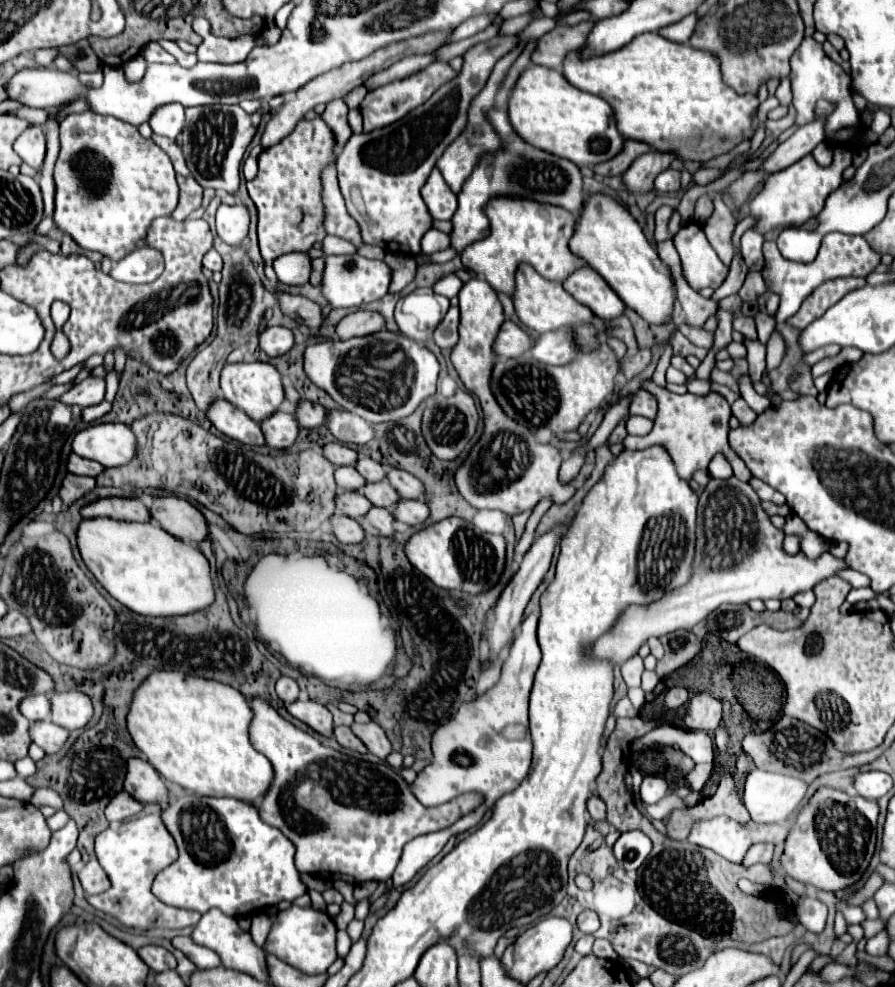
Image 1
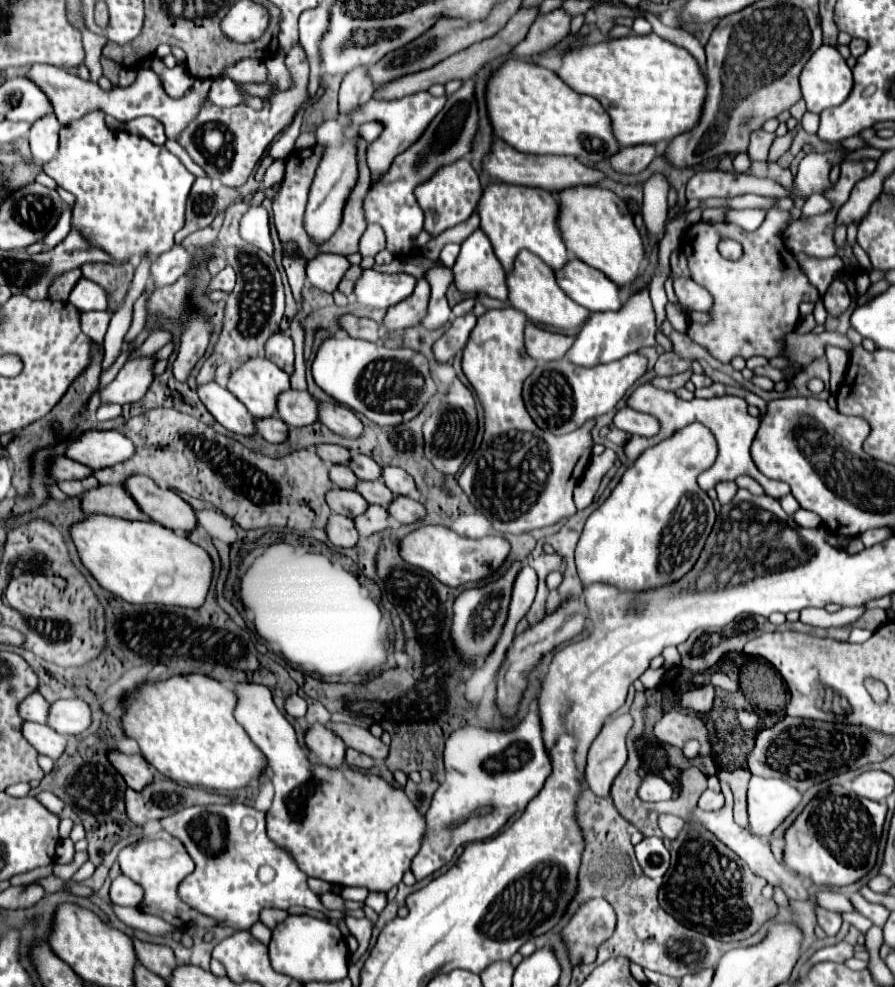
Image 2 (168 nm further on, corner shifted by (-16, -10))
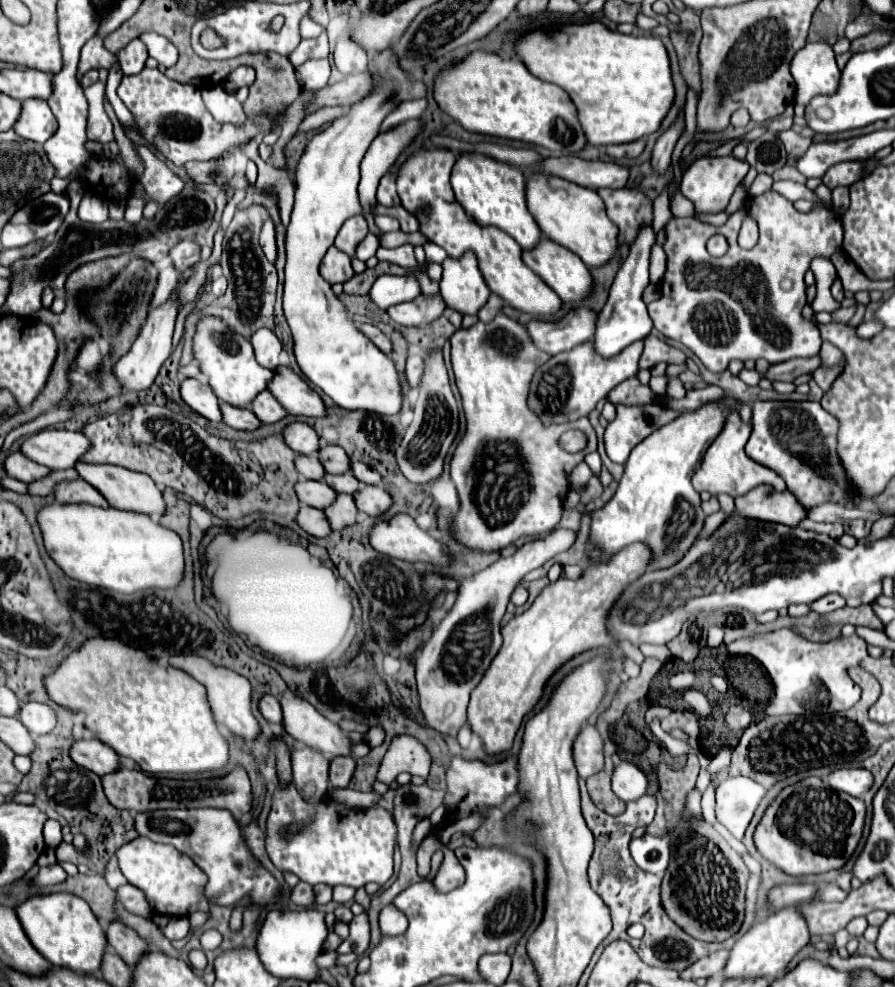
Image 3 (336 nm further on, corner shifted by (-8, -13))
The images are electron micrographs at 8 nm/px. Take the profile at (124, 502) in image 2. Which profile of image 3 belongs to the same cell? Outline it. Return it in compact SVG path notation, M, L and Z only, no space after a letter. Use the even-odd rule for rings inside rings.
M78 479L78 481L64 481L56 487L54 497L58 503L88 503L96 507L110 507L104 495L100 495L98 489L94 489L90 483Z

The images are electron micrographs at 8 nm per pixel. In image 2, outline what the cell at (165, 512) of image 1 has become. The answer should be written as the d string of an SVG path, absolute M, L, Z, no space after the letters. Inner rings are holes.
M128 476L128 480L124 480L124 490L130 492L150 520L184 536L194 530L196 516L192 506L176 492L160 488L150 476Z

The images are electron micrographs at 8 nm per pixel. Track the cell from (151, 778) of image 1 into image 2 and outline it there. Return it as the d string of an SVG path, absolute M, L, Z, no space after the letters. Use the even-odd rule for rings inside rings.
M108 750L108 760L112 760L112 766L120 772L120 776L124 776L126 784L132 790L142 790L154 780L154 772L140 754L122 754L118 750Z

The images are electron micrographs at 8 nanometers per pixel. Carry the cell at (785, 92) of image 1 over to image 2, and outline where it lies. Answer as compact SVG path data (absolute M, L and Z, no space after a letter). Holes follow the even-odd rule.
M790 130L786 136L780 136L772 142L770 146L770 154L768 154L768 162L776 162L788 148L790 148L790 142L792 142L792 136L794 136L796 130Z

